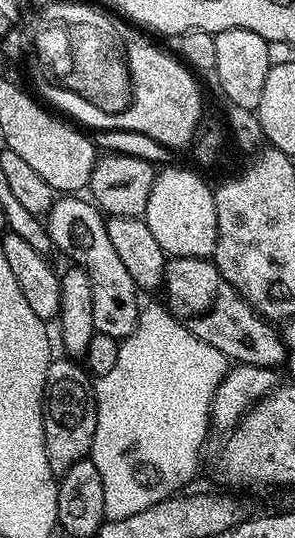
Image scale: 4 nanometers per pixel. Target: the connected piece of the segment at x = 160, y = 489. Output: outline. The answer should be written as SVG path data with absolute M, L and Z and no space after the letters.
M145 304L141 308L134 331L120 341L118 360L110 375L102 375L94 385L98 427L94 427L90 459L98 467L98 475L102 475L107 520L138 515L138 511L146 511L146 507L179 494L183 485L191 483L200 465L200 448L210 430L212 400L229 368L228 357L218 347L210 347L198 335L186 331L184 324L163 304Z

